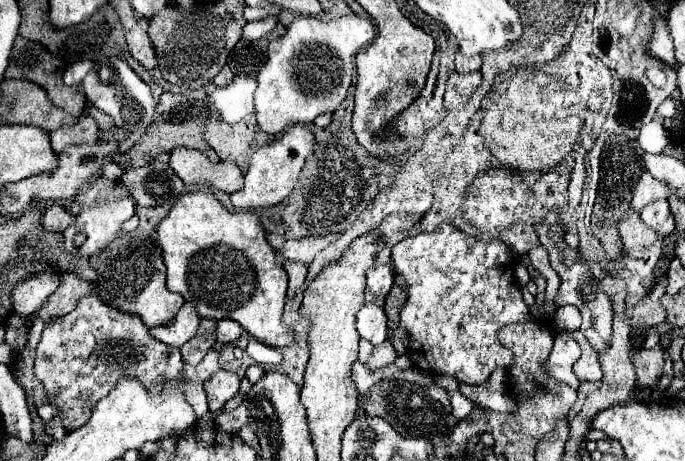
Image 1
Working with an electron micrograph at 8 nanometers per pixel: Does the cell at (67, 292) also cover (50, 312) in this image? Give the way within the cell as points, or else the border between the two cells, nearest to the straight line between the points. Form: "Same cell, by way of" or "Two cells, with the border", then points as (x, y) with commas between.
Same cell, by way of (61, 305)

